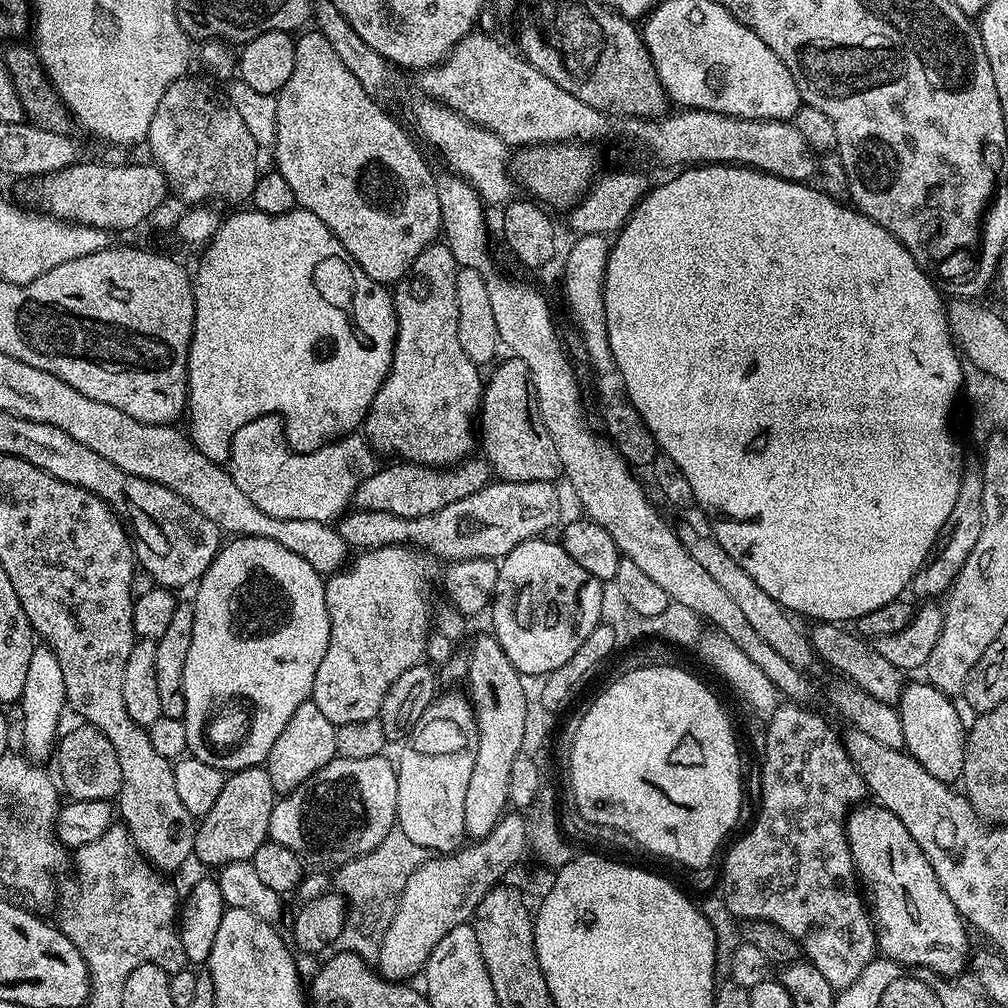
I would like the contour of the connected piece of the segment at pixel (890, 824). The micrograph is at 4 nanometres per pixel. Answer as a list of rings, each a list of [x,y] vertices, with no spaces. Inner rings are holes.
[[[864,802],[849,811],[846,817],[846,831],[852,863],[856,866],[859,883],[866,889],[866,900],[870,905],[879,951],[887,959],[902,964],[909,970],[920,967],[920,970],[934,972],[945,978],[959,977],[956,975],[963,970],[964,963],[967,960],[969,963],[970,960],[969,929],[966,927],[964,917],[954,906],[954,902],[946,898],[946,890],[942,890],[938,882],[938,874],[934,874],[934,866],[930,866],[926,854],[922,854],[918,842],[910,838],[910,830],[906,830],[906,826],[902,826],[902,822],[890,810],[875,802]]]

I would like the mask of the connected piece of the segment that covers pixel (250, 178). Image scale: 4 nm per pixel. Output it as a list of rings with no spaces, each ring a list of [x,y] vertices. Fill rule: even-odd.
[[[190,77],[176,79],[167,87],[161,101],[158,102],[146,141],[146,146],[150,148],[152,154],[151,159],[163,170],[169,191],[186,202],[185,205],[212,204],[216,202],[214,200],[247,201],[260,175],[258,169],[260,149],[227,95],[198,78]]]

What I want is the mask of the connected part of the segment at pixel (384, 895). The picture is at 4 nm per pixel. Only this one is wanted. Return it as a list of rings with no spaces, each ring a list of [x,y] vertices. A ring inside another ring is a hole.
[[[396,825],[375,850],[335,869],[335,891],[347,900],[348,906],[345,928],[335,943],[339,951],[356,952],[365,958],[375,957],[379,953],[380,943],[388,933],[390,922],[394,922],[402,890],[406,890],[406,882],[412,871],[423,864],[425,859],[426,849],[423,843],[411,840],[400,826]]]

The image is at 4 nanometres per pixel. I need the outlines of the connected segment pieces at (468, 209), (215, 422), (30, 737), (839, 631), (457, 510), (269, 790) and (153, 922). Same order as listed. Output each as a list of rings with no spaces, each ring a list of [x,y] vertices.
[[[455,174],[440,176],[436,181],[440,226],[448,248],[454,254],[460,268],[473,268],[484,276],[486,290],[490,294],[490,307],[494,310],[494,322],[498,325],[500,343],[509,348],[517,360],[526,362],[534,390],[538,394],[538,410],[554,446],[558,446],[558,458],[567,483],[576,492],[583,508],[583,515],[594,521],[614,538],[623,559],[634,562],[651,580],[666,590],[672,604],[682,603],[687,609],[703,618],[715,631],[722,632],[742,648],[747,655],[770,678],[781,697],[792,702],[807,701],[812,684],[799,668],[790,666],[782,654],[770,650],[758,633],[751,628],[742,610],[726,595],[726,590],[706,574],[706,569],[682,546],[677,529],[671,528],[656,513],[648,501],[642,485],[636,481],[637,473],[620,455],[611,440],[600,436],[588,425],[584,417],[584,404],[580,401],[580,380],[564,353],[564,344],[556,333],[556,324],[548,304],[532,288],[515,284],[496,273],[492,256],[488,253],[488,224],[484,221],[486,205],[465,180]]]
[[[299,206],[286,214],[271,216],[255,210],[236,212],[233,216],[223,217],[220,229],[212,235],[203,249],[204,257],[200,260],[200,269],[194,272],[192,293],[196,303],[196,317],[192,341],[188,347],[188,403],[186,405],[187,435],[193,446],[202,450],[206,458],[210,458],[221,466],[227,465],[228,456],[233,455],[232,439],[246,422],[254,422],[254,418],[263,416],[279,416],[284,422],[284,431],[293,452],[313,452],[324,444],[339,440],[342,436],[353,435],[363,425],[368,416],[370,406],[386,378],[392,365],[392,355],[396,349],[396,305],[394,296],[385,285],[366,274],[358,262],[338,242],[338,238],[318,218],[318,214],[308,212]]]
[[[47,646],[33,647],[30,666],[26,666],[26,686],[18,701],[18,709],[20,708],[21,714],[24,715],[22,752],[29,760],[44,762],[53,755],[58,743],[58,733],[61,731],[60,715],[66,712],[67,703],[66,682],[62,678],[62,666],[58,666],[58,658]]]
[[[816,622],[811,627],[810,639],[812,641],[812,651],[816,653],[821,661],[825,660],[834,671],[841,672],[844,675],[841,677],[845,681],[858,685],[866,694],[878,698],[878,702],[895,705],[899,701],[900,696],[904,693],[904,685],[906,683],[905,673],[893,666],[887,658],[882,658],[882,654],[877,650],[875,643],[869,642],[855,631],[849,630],[847,632],[844,629],[847,627],[841,626],[836,622]]]
[[[494,480],[489,482],[482,490],[458,499],[434,515],[423,515],[422,518],[408,519],[398,518],[398,514],[386,514],[382,510],[355,510],[347,511],[339,517],[335,525],[339,534],[352,550],[367,550],[369,548],[385,548],[391,544],[401,546],[415,546],[423,551],[428,550],[443,562],[455,562],[458,560],[503,559],[516,545],[524,541],[537,539],[545,535],[560,517],[560,493],[559,487],[551,480],[542,482],[510,483],[508,481]]]
[[[267,767],[247,768],[231,773],[225,779],[214,806],[199,821],[194,846],[195,859],[219,870],[230,862],[251,861],[252,856],[269,839],[270,814],[274,810],[278,793],[270,782]]]
[[[113,823],[102,838],[94,838],[94,842],[86,842],[86,846],[75,849],[74,864],[75,860],[76,889],[65,898],[60,908],[58,927],[68,935],[70,942],[74,942],[74,946],[78,946],[88,967],[88,979],[93,989],[120,989],[130,971],[128,960],[139,961],[140,952],[182,953],[178,931],[178,896],[176,900],[175,890],[164,881],[167,879],[145,860],[123,823]]]

